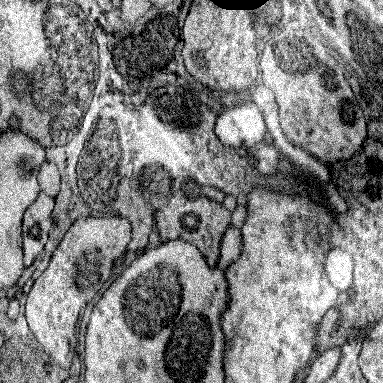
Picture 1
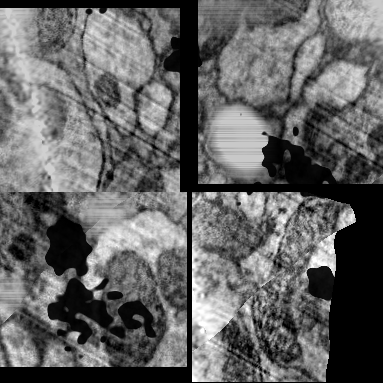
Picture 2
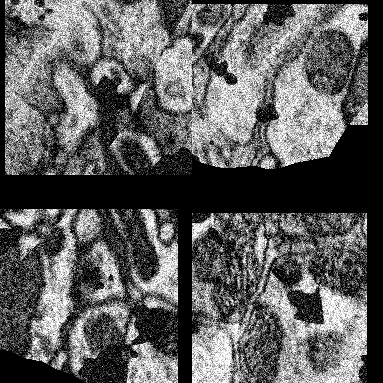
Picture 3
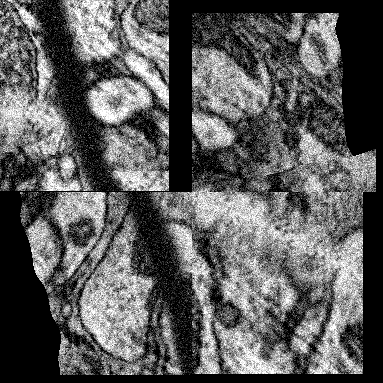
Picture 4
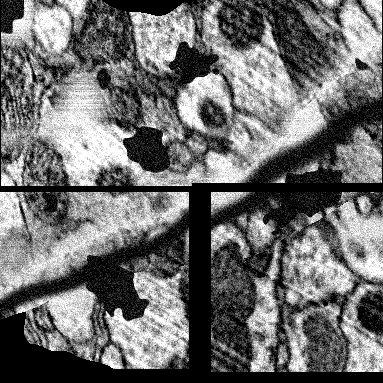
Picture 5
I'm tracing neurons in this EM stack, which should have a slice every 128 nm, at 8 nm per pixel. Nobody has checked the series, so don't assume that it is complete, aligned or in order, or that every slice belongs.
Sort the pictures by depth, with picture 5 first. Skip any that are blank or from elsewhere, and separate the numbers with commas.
5, 3, 2, 4, 1

